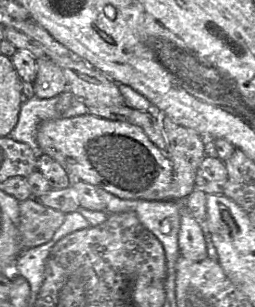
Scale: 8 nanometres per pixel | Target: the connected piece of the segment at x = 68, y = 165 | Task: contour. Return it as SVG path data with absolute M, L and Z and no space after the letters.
M92 114L66 119L47 120L40 124L36 139L43 154L56 160L73 180L84 181L125 200L170 200L173 166L142 128L123 121L108 120Z

